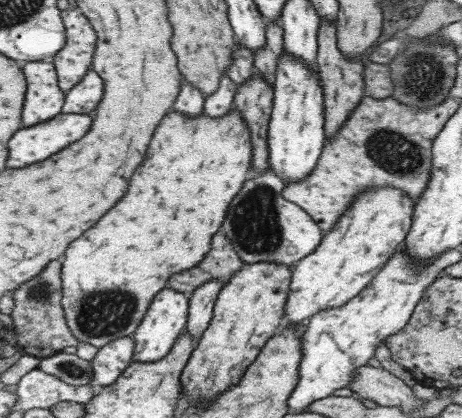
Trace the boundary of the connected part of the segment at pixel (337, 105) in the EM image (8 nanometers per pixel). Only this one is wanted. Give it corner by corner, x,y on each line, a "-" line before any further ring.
320,20
316,32
317,52
315,54
316,72
319,76
319,84
323,90
322,106
324,116
325,137
333,136
343,126
349,112
356,108
356,105
365,96
363,92
363,64
358,58
347,60
343,52
339,52
336,42
334,22

